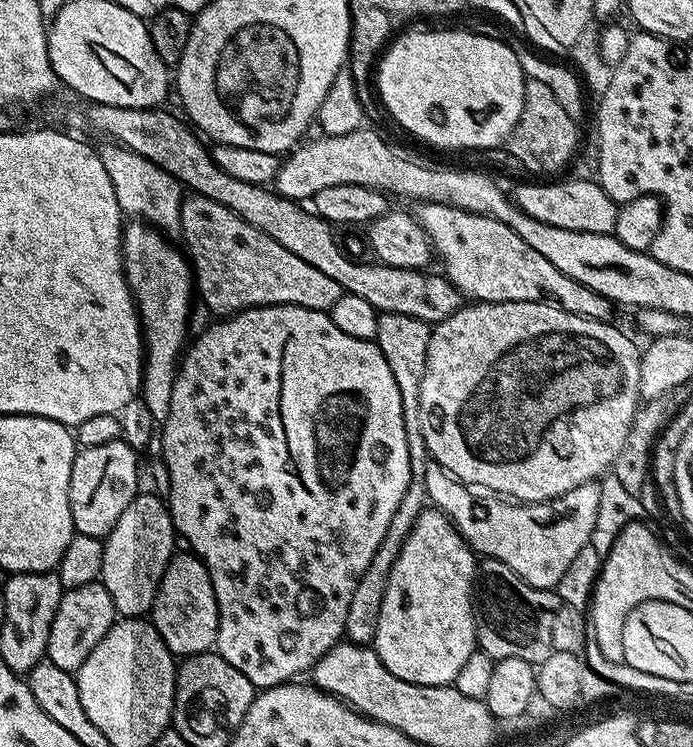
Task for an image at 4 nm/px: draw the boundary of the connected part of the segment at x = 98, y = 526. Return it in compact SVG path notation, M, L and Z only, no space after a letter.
M124 439L105 442L102 446L80 448L70 470L70 514L72 527L79 535L107 538L118 526L118 518L126 511L126 506L138 494L140 468L136 465L138 452Z

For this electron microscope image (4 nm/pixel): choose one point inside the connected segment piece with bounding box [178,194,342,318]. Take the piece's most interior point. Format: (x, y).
(236, 266)

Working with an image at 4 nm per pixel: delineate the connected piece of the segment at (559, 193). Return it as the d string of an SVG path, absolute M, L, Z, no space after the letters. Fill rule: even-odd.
M595 179L564 180L561 184L520 184L514 191L514 203L520 211L538 222L546 222L562 230L609 234L616 231L618 205L600 189Z

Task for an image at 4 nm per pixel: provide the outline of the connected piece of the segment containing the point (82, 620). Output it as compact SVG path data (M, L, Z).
M102 582L69 588L58 602L58 614L54 614L54 622L50 626L48 651L46 659L54 662L54 666L62 666L62 670L75 673L90 658L90 650L106 638L106 630L116 623L118 613L106 586Z

